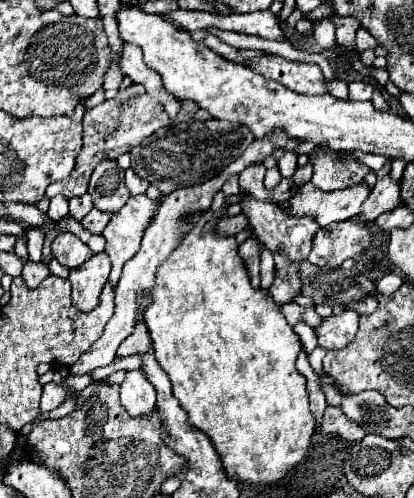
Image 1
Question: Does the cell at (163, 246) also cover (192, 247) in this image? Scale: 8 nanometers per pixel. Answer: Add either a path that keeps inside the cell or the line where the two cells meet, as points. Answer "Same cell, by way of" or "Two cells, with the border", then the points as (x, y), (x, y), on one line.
Two cells, with the border (160, 266), (170, 256), (170, 253), (177, 249), (178, 245), (181, 245), (186, 235), (195, 228)

